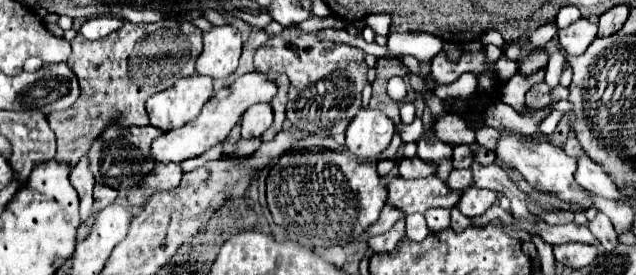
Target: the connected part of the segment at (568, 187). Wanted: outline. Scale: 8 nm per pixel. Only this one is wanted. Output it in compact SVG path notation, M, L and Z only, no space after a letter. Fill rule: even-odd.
M500 135L500 139L498 139L498 149L496 149L496 157L498 157L504 165L518 169L518 171L524 175L524 179L526 179L536 191L556 195L556 197L560 197L560 199L566 201L566 203L578 205L582 211L594 207L594 203L592 203L588 191L584 191L584 189L576 183L576 179L574 179L578 159L566 155L560 147L554 147L552 143L546 143L546 141L526 143L526 141L522 141L522 135Z

